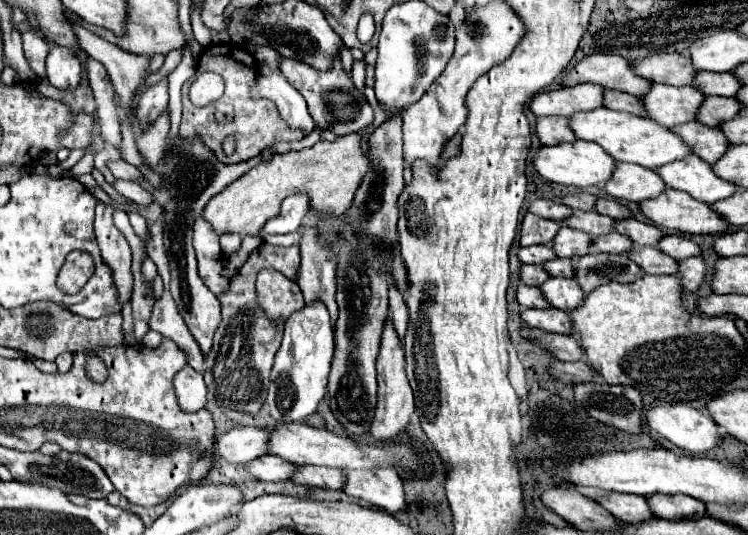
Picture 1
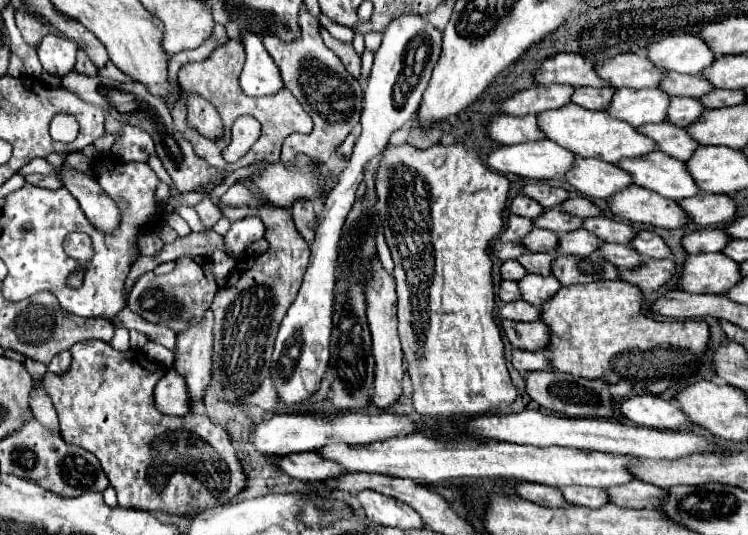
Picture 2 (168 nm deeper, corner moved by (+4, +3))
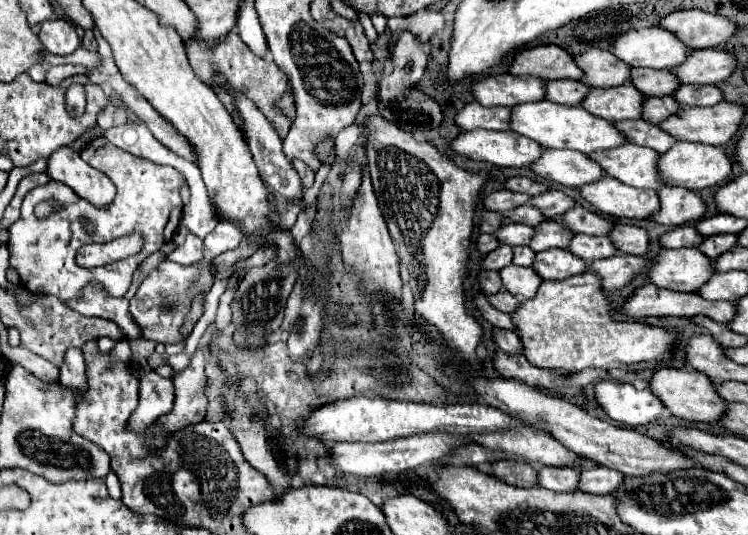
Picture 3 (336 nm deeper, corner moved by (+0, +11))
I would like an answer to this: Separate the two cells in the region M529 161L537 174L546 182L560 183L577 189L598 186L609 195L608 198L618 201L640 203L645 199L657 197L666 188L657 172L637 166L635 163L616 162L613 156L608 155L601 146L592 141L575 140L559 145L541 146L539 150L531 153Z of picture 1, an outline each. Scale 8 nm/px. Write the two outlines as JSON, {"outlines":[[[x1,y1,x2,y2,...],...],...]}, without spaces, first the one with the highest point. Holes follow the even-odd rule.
{"outlines":[[[581,140,560,143,559,145,541,146,539,150,531,153,529,161,542,180,552,182,552,184,560,183,561,185,576,187,577,189,603,186,609,182,609,179,612,179,616,166,613,156,608,155,597,143]],[[616,162,612,179,601,188,613,200,640,203,660,195,666,185,661,176,652,169,637,166,635,163]]]}

